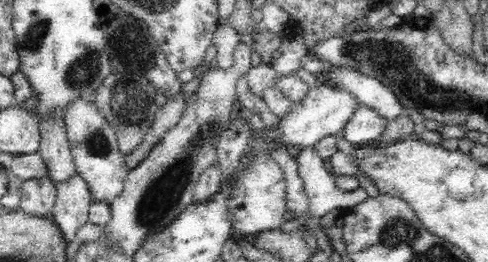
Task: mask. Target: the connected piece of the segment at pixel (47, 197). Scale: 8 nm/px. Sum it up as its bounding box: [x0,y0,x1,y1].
[19,179,56,216]

